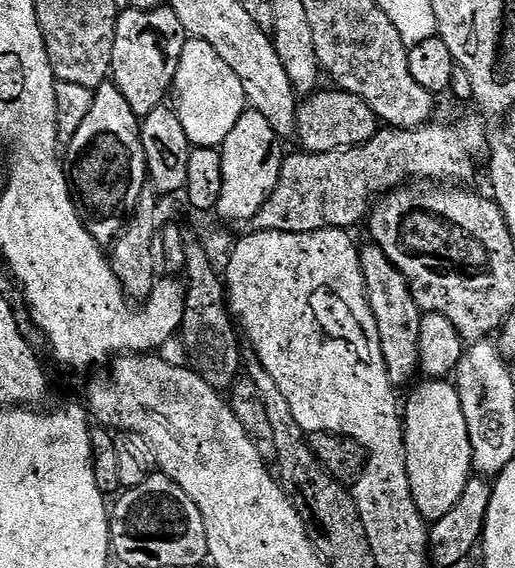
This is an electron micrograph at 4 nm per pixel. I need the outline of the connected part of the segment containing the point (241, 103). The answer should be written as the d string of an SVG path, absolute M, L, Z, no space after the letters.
M193 39L187 40L180 55L172 101L191 146L203 149L222 146L224 139L228 139L228 131L236 127L236 119L240 119L240 115L248 108L244 87L240 87L236 71L232 71L232 67L228 67L228 63L224 63L224 59L220 59L220 55L208 47L208 43Z

